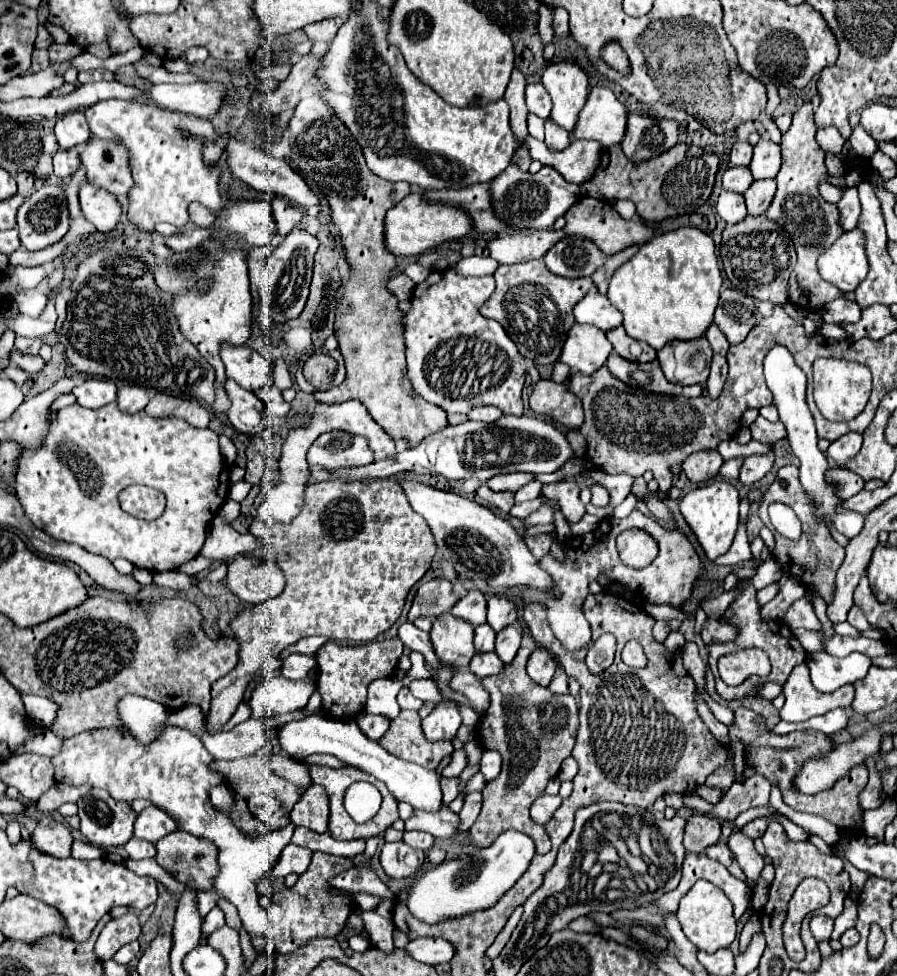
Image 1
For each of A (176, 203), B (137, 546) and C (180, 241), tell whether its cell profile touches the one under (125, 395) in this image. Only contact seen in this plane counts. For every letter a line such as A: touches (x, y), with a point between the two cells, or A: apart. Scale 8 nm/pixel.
A: apart
B: touches (126, 412)
C: apart

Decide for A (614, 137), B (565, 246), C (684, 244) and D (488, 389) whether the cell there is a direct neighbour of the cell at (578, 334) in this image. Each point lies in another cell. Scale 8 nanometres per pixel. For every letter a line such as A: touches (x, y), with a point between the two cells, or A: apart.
A: apart
B: apart
C: touches (591, 325)
D: apart

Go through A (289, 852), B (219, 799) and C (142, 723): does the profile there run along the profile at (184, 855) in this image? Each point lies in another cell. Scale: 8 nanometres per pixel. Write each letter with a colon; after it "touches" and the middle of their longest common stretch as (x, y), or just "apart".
A: apart
B: apart
C: apart

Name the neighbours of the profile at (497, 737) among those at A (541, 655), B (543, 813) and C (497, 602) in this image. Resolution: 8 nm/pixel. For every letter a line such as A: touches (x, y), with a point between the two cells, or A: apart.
A: touches (529, 675)
B: touches (531, 818)
C: touches (507, 625)

